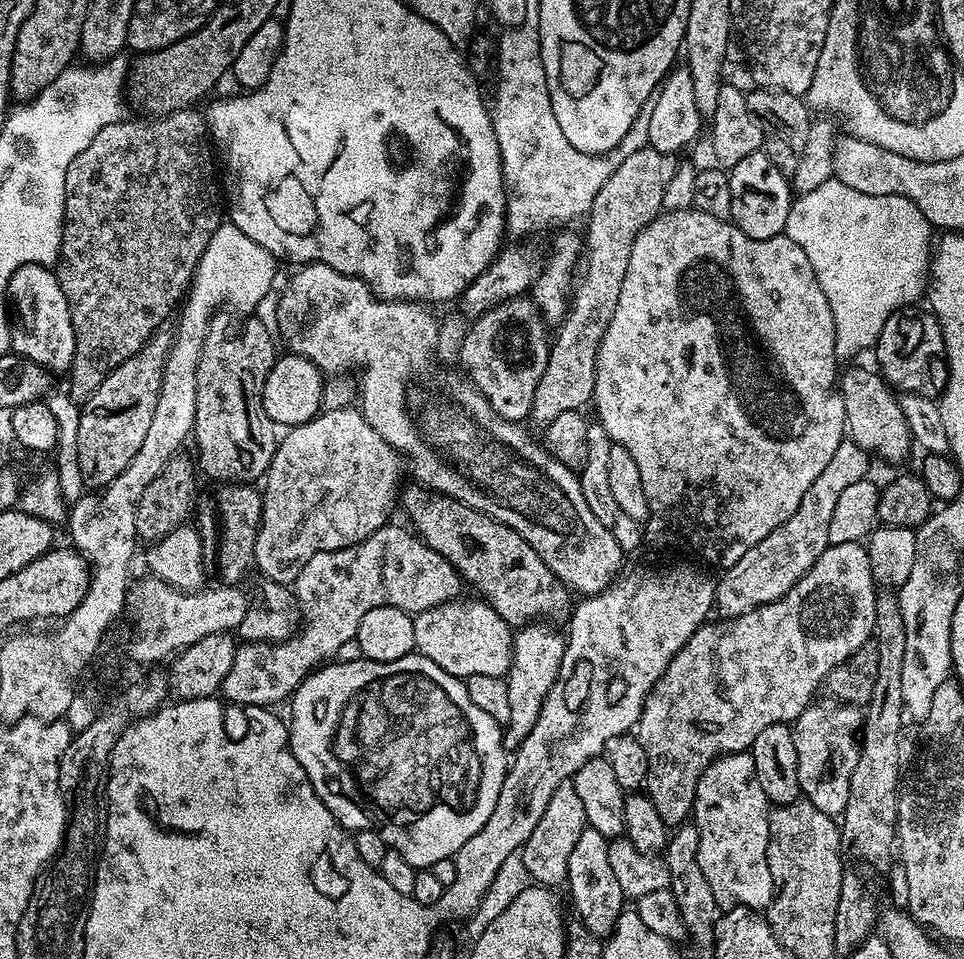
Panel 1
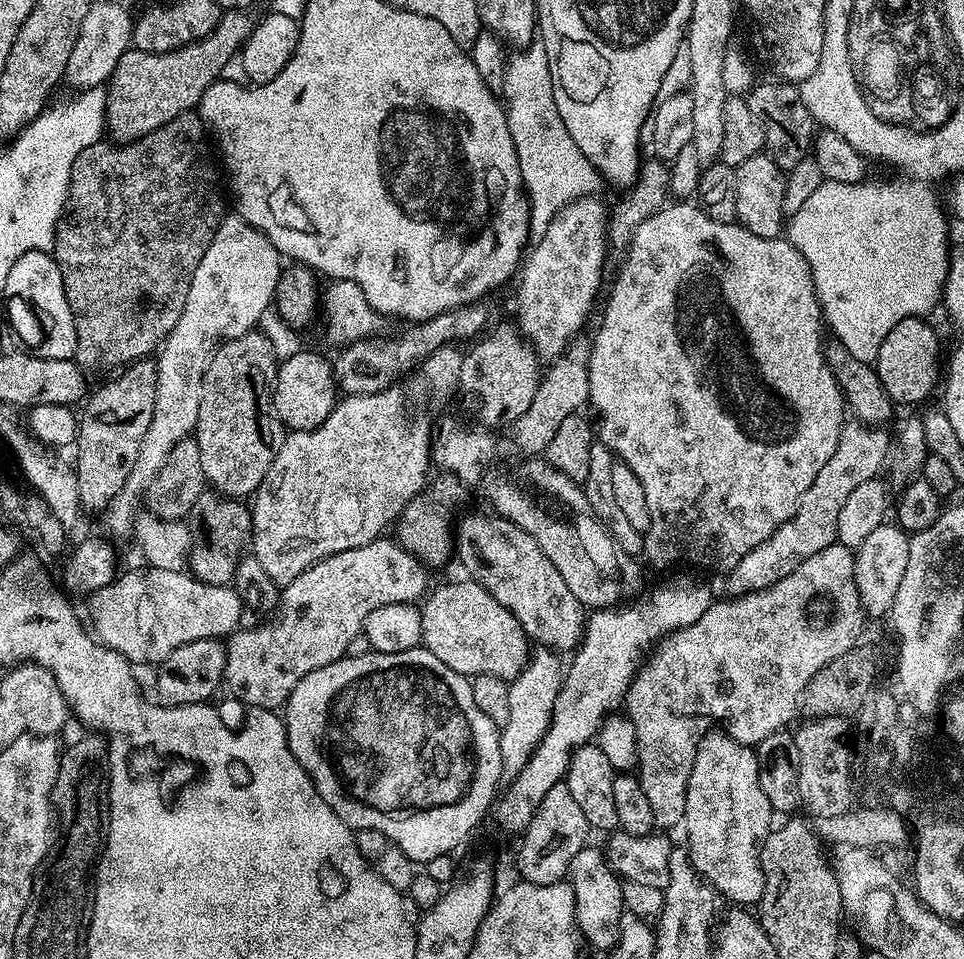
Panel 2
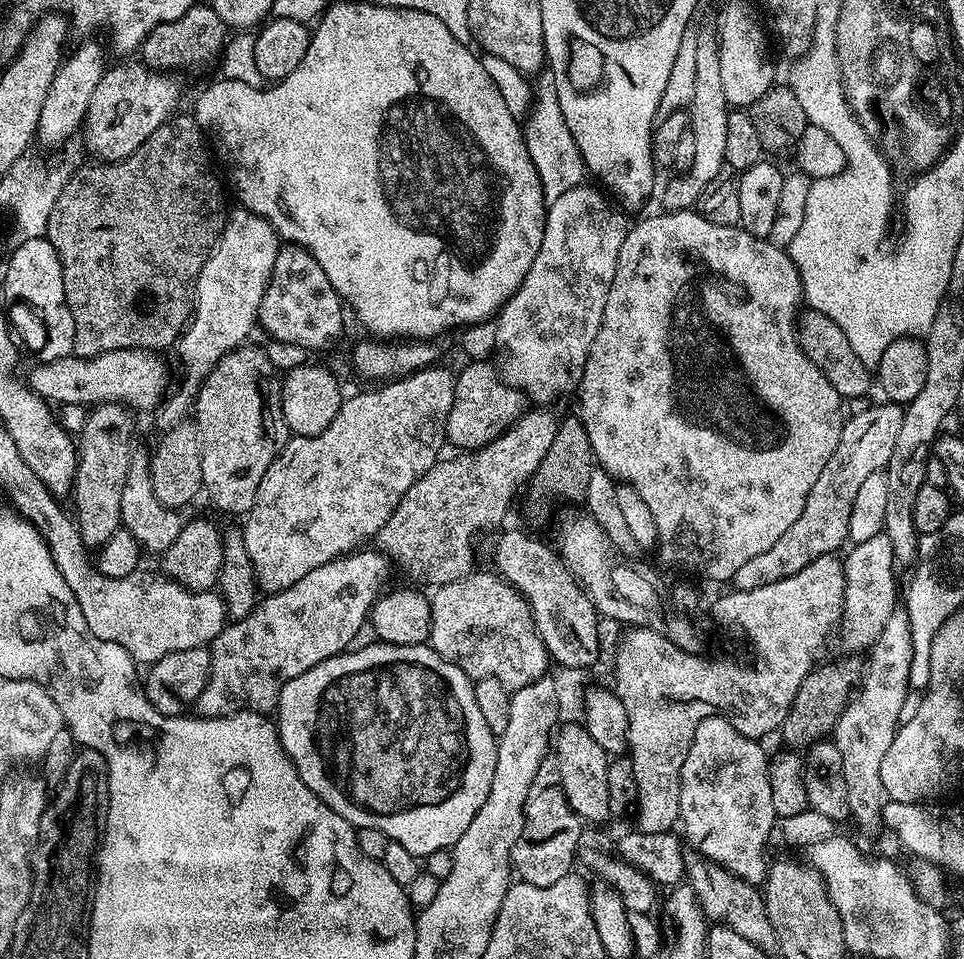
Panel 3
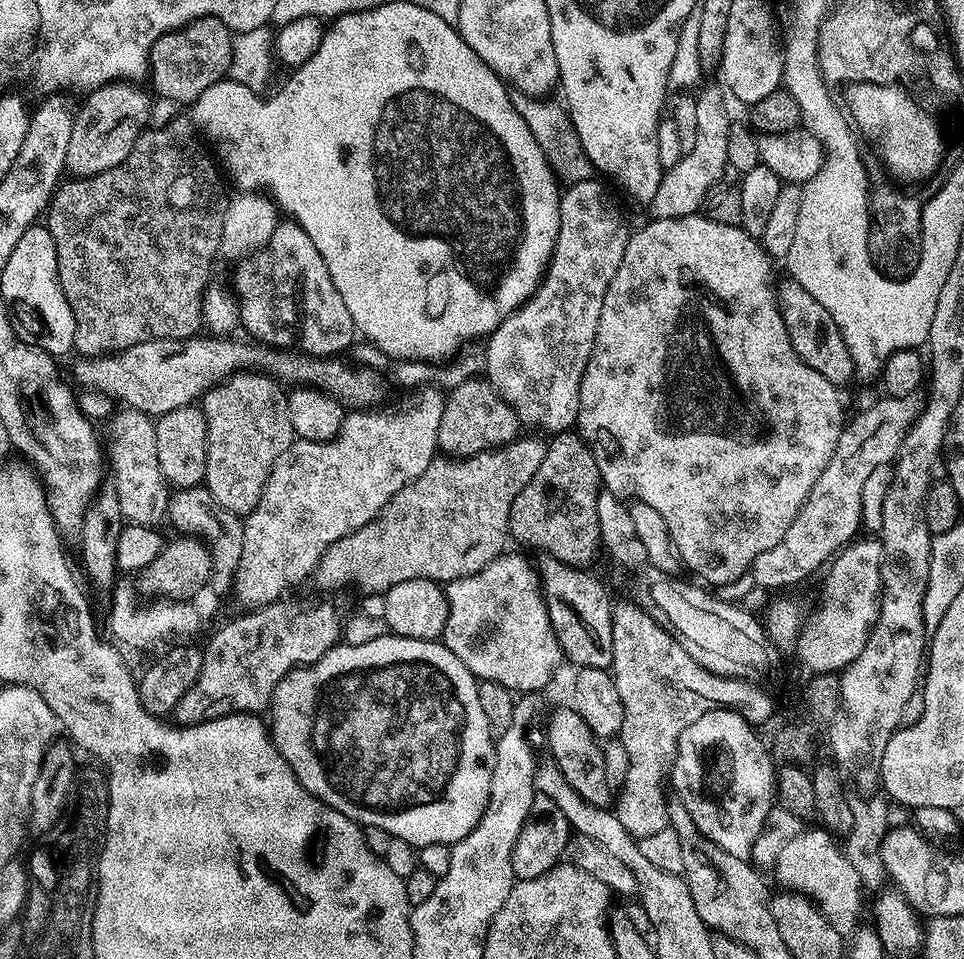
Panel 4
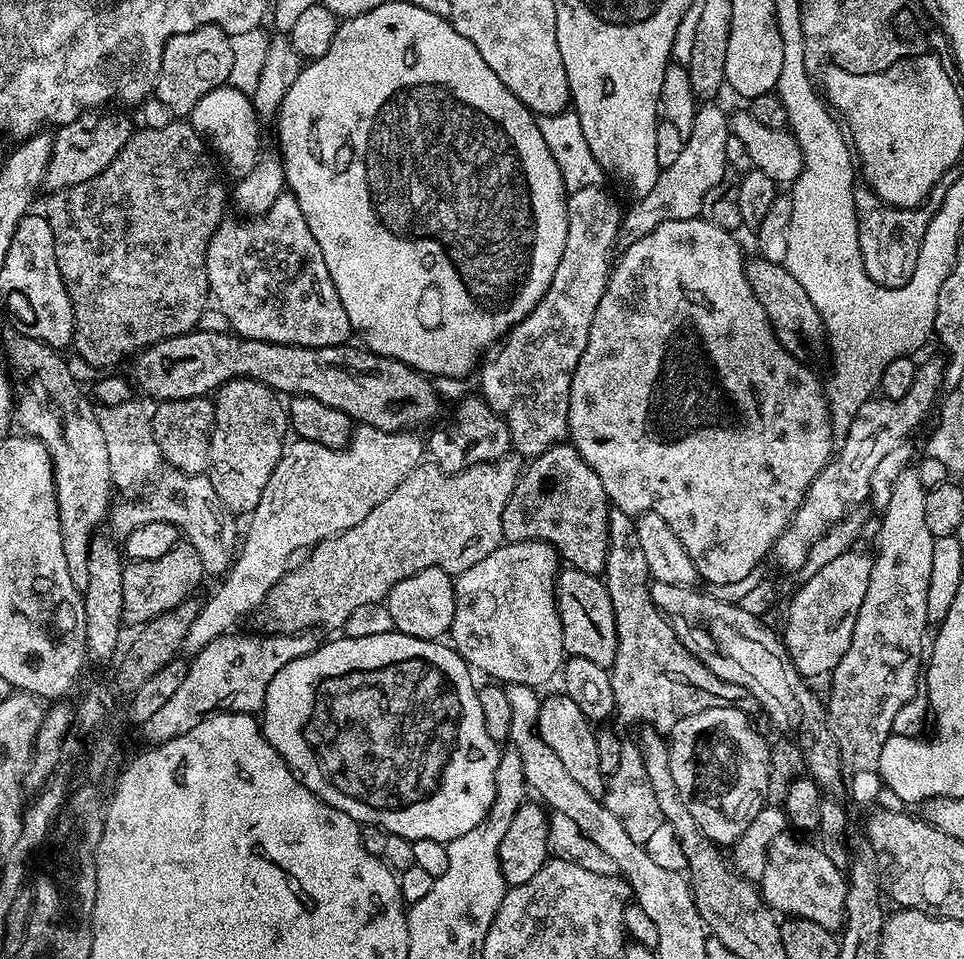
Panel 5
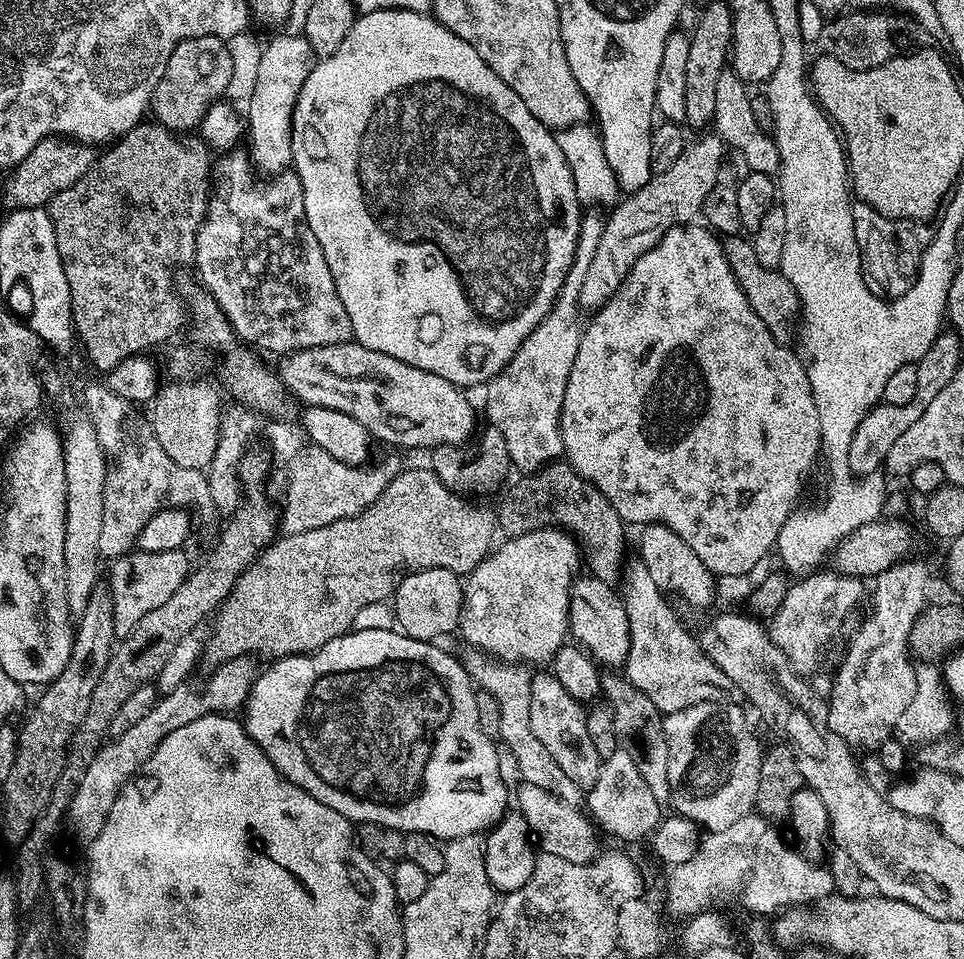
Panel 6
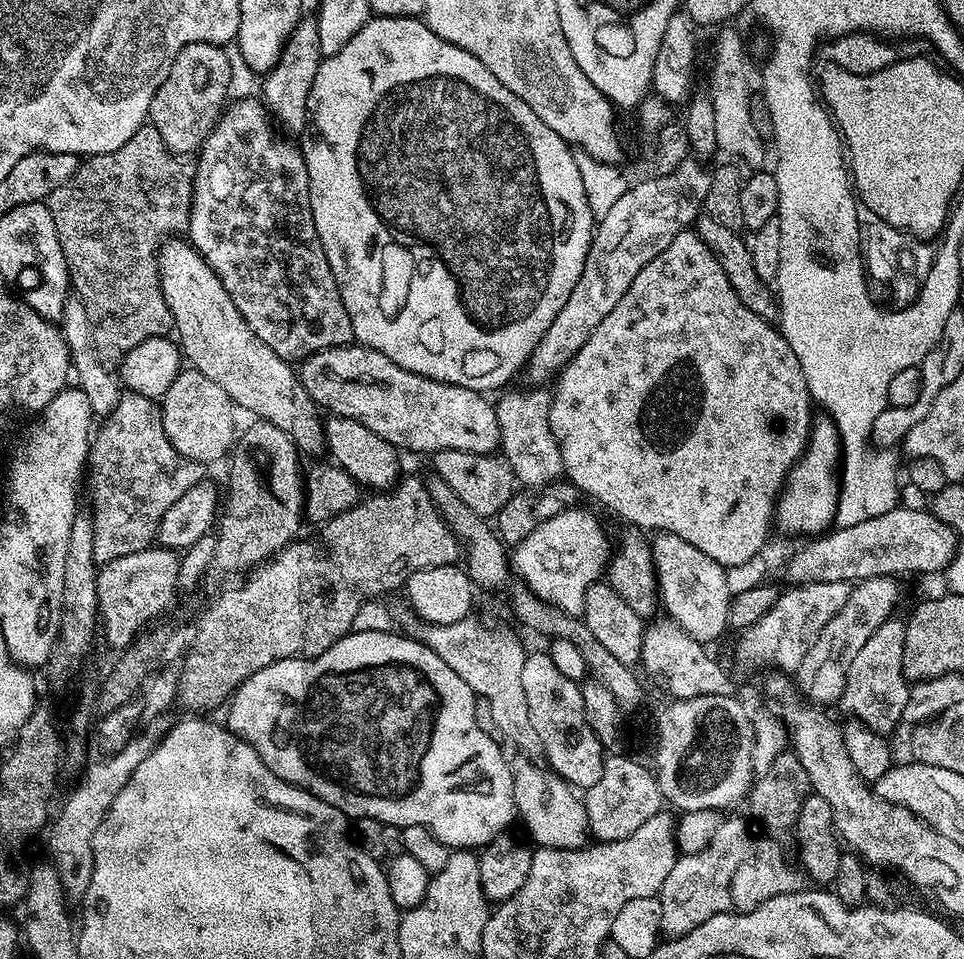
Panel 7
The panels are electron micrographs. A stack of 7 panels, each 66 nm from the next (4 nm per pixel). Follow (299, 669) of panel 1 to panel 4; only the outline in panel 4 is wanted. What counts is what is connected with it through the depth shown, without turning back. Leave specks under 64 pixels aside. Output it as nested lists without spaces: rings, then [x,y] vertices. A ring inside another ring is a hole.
[[[281,598],[272,604],[267,604],[261,608],[254,608],[245,611],[244,616],[236,616],[229,624],[224,624],[212,637],[208,640],[208,645],[203,645],[203,660],[201,662],[201,672],[197,676],[197,680],[183,694],[174,711],[175,723],[183,726],[186,724],[201,724],[207,720],[213,720],[219,716],[229,716],[232,712],[251,712],[253,714],[264,714],[271,709],[272,695],[278,686],[278,682],[282,682],[282,678],[286,678],[286,674],[290,674],[295,668],[304,668],[307,664],[318,662],[318,658],[322,658],[322,654],[326,654],[330,649],[336,647],[342,640],[342,616],[340,612],[328,600],[288,600],[292,598]]]

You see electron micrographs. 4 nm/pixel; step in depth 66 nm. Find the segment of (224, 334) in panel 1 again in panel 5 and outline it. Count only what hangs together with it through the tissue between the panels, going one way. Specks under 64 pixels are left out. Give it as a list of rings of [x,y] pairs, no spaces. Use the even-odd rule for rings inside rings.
[[[241,378],[230,380],[220,385],[214,396],[216,417],[212,423],[212,437],[208,443],[208,466],[206,475],[213,483],[215,493],[229,512],[233,514],[251,514],[262,498],[262,490],[266,490],[266,482],[280,460],[286,447],[284,435],[289,435],[290,421],[285,401],[273,388],[267,388],[262,382]]]

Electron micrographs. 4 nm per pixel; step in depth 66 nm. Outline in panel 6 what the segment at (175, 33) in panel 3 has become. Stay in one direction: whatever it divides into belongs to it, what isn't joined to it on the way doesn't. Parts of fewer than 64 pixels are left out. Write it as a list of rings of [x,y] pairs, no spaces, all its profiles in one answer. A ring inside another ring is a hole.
[[[203,36],[183,40],[166,62],[162,82],[154,86],[150,112],[172,132],[191,133],[199,129],[206,110],[225,95],[231,74],[231,52],[219,36]]]

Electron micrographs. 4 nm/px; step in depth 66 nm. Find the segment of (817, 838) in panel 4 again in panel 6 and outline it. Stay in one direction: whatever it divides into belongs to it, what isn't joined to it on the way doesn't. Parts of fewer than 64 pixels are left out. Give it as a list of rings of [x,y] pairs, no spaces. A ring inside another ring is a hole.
[[[775,834],[769,835],[756,848],[754,866],[742,888],[744,904],[760,916],[775,917],[777,914],[801,906],[816,906],[826,897],[833,895],[832,876],[827,867],[807,860],[799,848],[779,840]]]

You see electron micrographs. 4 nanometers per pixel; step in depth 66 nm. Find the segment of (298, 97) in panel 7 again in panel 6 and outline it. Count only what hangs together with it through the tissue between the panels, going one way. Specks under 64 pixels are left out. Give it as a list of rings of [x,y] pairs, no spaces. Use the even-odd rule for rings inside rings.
[[[281,34],[261,47],[261,61],[254,92],[246,101],[246,138],[252,142],[250,159],[267,174],[285,171],[292,163],[292,115],[298,94],[312,73],[318,57],[305,36]]]

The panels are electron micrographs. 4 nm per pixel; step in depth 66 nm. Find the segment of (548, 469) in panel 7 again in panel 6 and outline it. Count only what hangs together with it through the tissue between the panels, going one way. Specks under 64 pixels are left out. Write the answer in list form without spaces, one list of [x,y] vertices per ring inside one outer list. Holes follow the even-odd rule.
[[[590,210],[581,215],[575,258],[555,303],[546,318],[523,340],[514,358],[488,381],[484,390],[487,423],[502,431],[513,467],[524,474],[536,472],[563,455],[564,443],[561,440],[560,428],[562,401],[583,336],[580,292],[604,230],[605,219],[598,213],[600,212]]]

